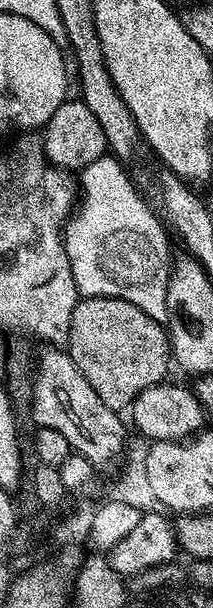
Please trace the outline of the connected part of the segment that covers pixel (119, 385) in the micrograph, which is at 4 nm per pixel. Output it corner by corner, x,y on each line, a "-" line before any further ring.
112,297
79,298
72,313
68,353
76,369
84,373
84,381
96,389
100,401
117,412
129,408
144,389
163,382
166,370
172,367
165,326
136,309
136,305

